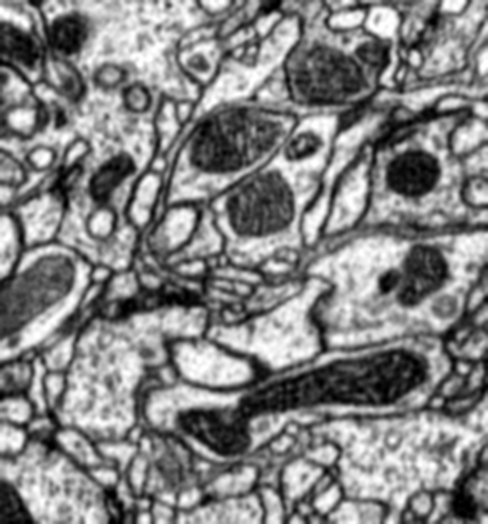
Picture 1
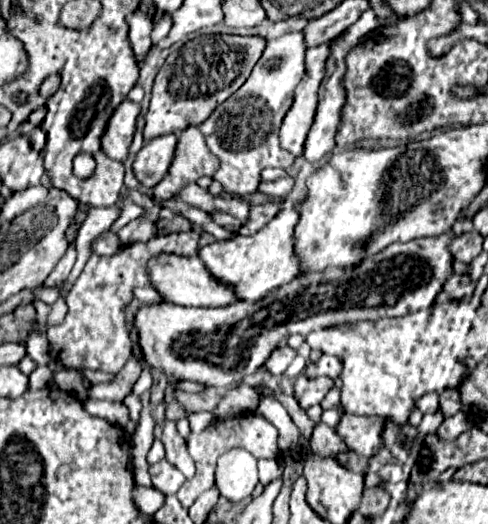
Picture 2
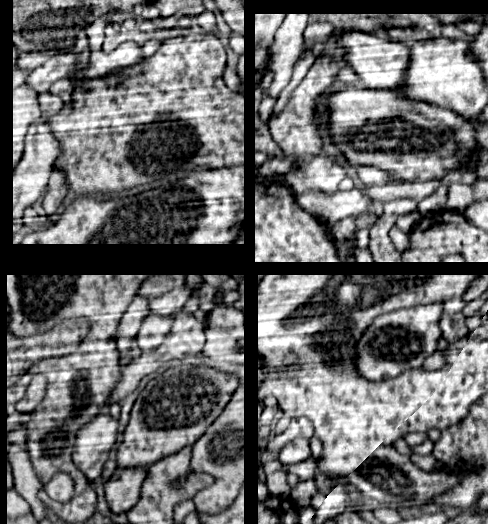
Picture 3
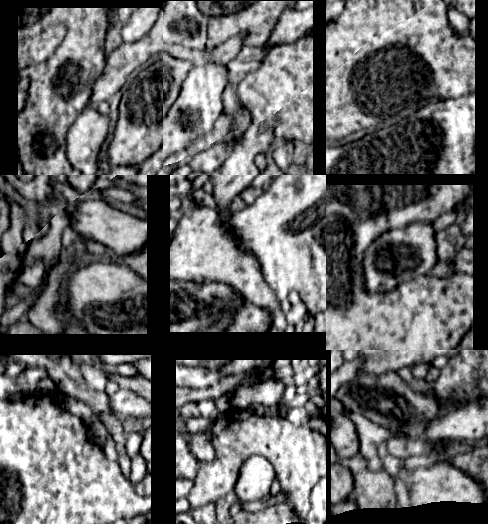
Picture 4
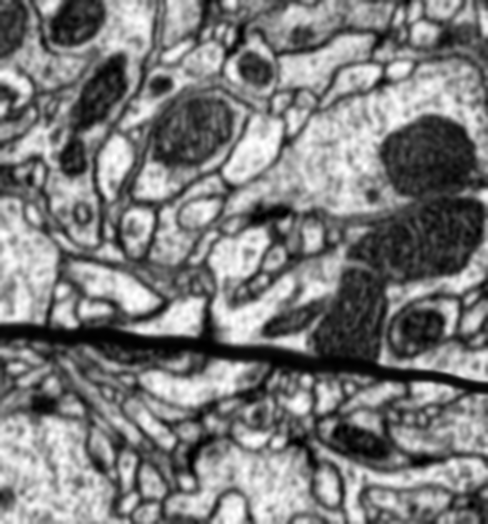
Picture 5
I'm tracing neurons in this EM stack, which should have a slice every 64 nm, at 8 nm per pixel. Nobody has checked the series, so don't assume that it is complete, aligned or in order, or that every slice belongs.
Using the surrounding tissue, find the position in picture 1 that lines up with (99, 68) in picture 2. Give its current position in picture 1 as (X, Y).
(123, 135)

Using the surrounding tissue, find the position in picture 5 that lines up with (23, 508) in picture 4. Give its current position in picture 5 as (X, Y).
(19, 509)

